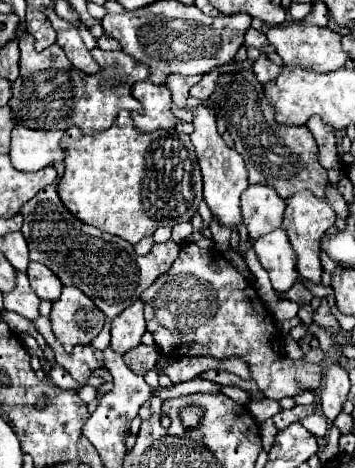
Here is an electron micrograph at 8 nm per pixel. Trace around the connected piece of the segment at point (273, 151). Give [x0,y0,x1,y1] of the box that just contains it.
[209,70,331,200]

